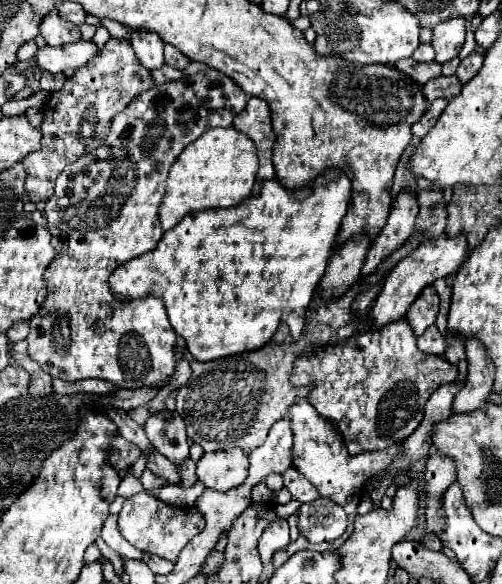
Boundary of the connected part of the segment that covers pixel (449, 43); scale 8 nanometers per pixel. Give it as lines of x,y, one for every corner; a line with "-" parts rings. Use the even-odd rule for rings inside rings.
449,18
449,22
435,26
431,44
435,48
435,60
439,64
455,58
465,44
465,18

